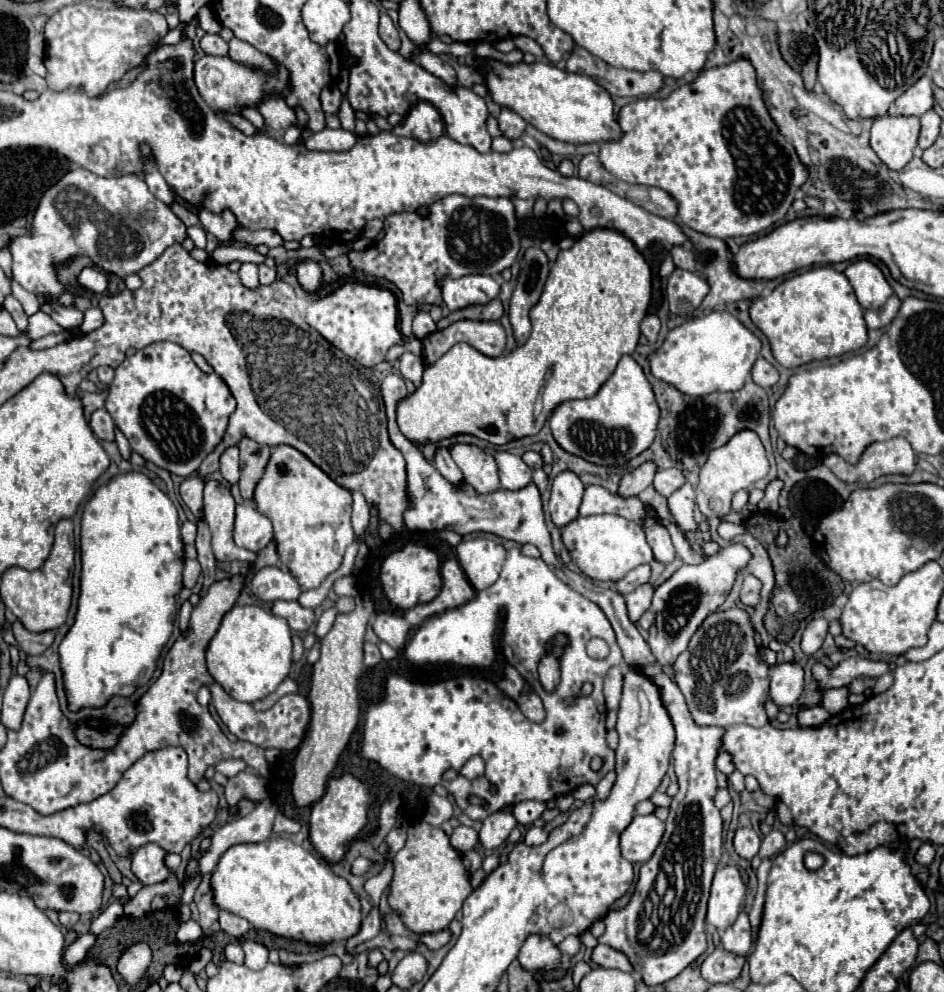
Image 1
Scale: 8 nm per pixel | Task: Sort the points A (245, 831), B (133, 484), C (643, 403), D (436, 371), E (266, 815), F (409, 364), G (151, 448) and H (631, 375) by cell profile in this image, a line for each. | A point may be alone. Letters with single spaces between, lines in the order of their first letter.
A E
B
C H
D
F
G

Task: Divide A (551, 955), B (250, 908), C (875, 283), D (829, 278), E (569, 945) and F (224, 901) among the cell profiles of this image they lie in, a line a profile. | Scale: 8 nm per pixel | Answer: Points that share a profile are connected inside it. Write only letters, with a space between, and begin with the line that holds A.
A
B F
C
D
E

